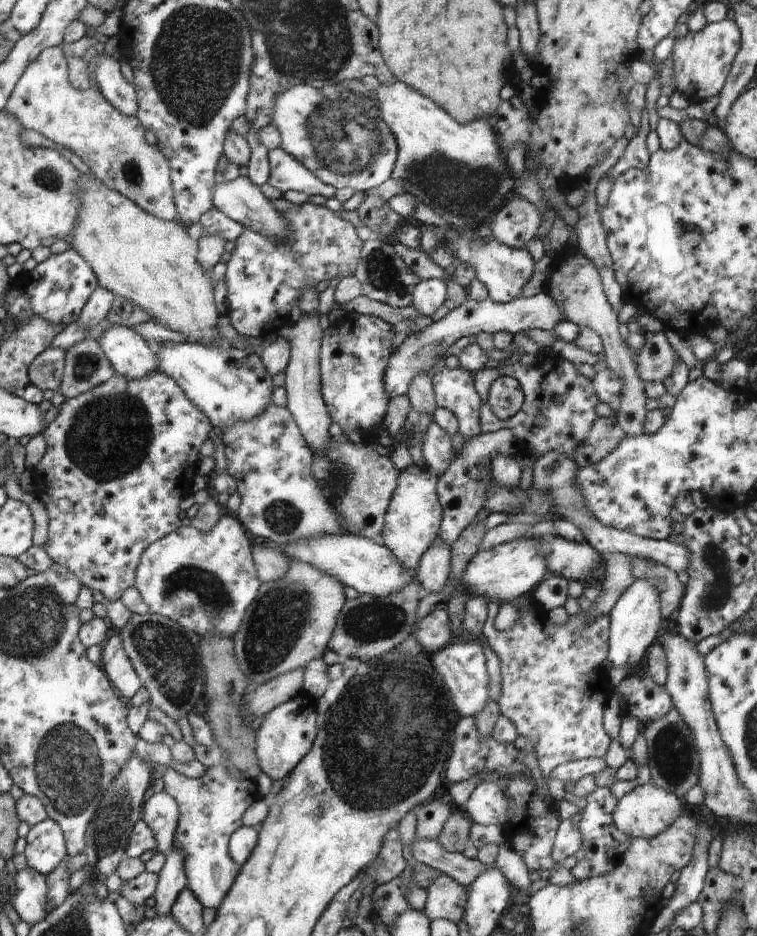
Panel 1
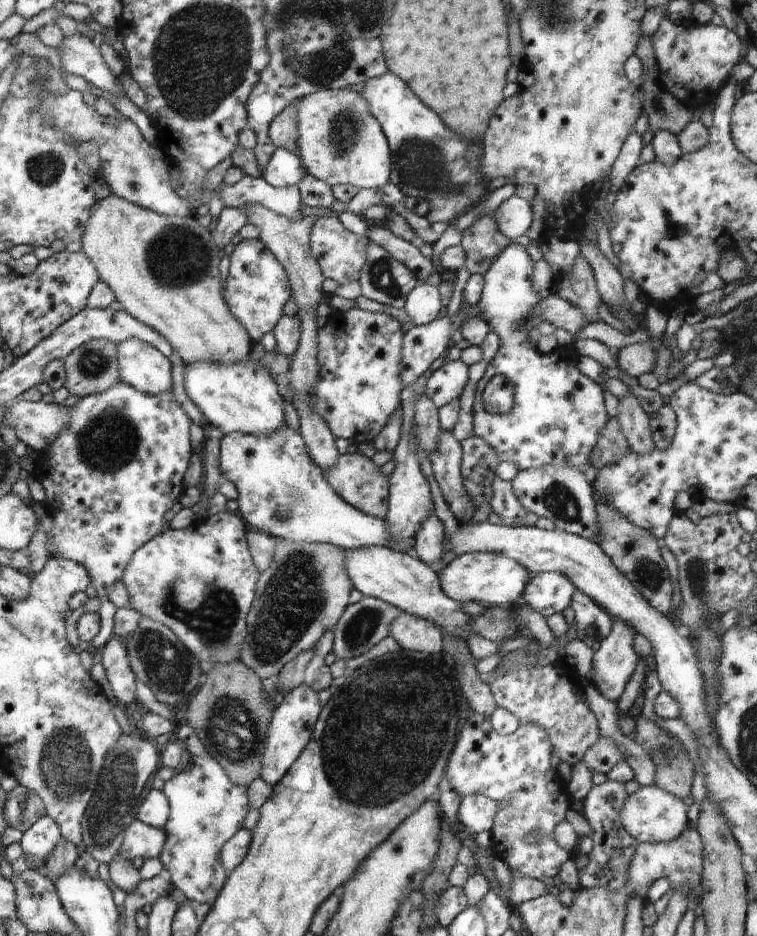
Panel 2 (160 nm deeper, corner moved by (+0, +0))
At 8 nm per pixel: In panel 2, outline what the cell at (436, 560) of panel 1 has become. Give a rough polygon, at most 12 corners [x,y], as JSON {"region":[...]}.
{"region":[[428,513],[415,534],[414,555],[439,568],[445,530]]}

